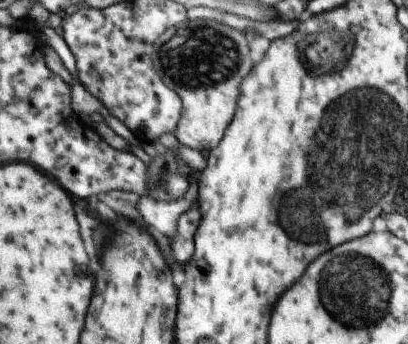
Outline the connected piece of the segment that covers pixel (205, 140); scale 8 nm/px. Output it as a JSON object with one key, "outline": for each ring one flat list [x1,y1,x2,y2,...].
{"outline":[[188,18,171,26,158,38,153,57,158,75,179,93,184,104,176,138,193,150,213,151,235,116,241,82,253,70,246,32,216,20]]}

